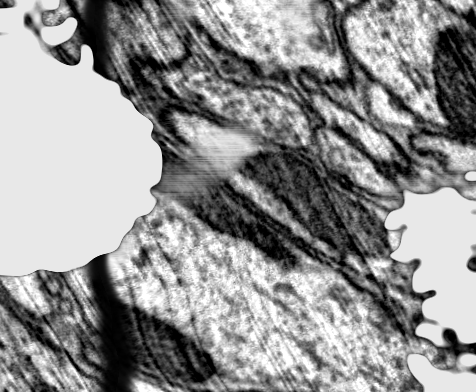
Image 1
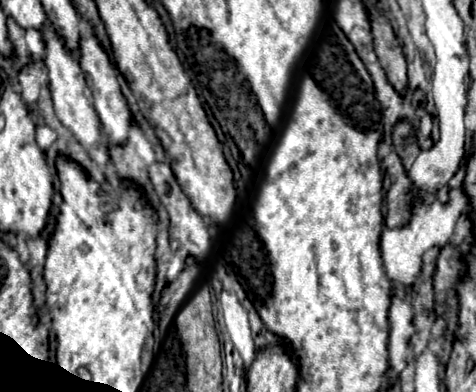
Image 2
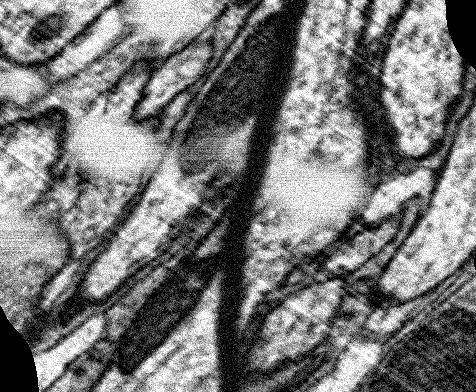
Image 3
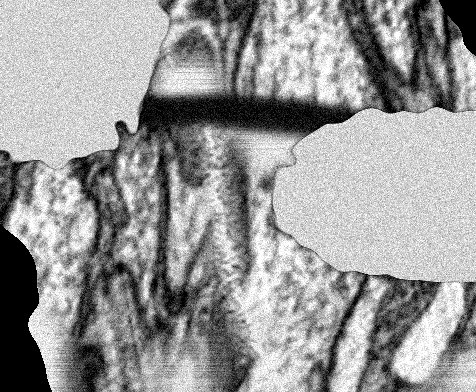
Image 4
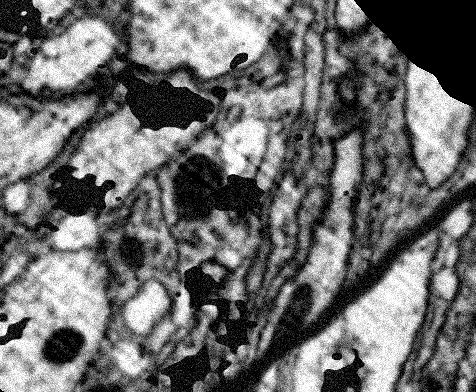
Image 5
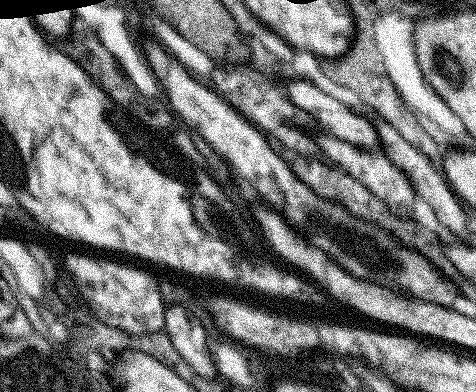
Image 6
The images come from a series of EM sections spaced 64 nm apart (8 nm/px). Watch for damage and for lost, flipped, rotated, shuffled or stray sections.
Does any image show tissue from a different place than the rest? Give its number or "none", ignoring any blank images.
5

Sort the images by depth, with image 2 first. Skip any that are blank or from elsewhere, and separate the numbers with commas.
2, 1, 4, 3, 6

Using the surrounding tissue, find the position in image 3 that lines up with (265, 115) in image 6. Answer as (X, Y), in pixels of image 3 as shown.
(106, 212)

